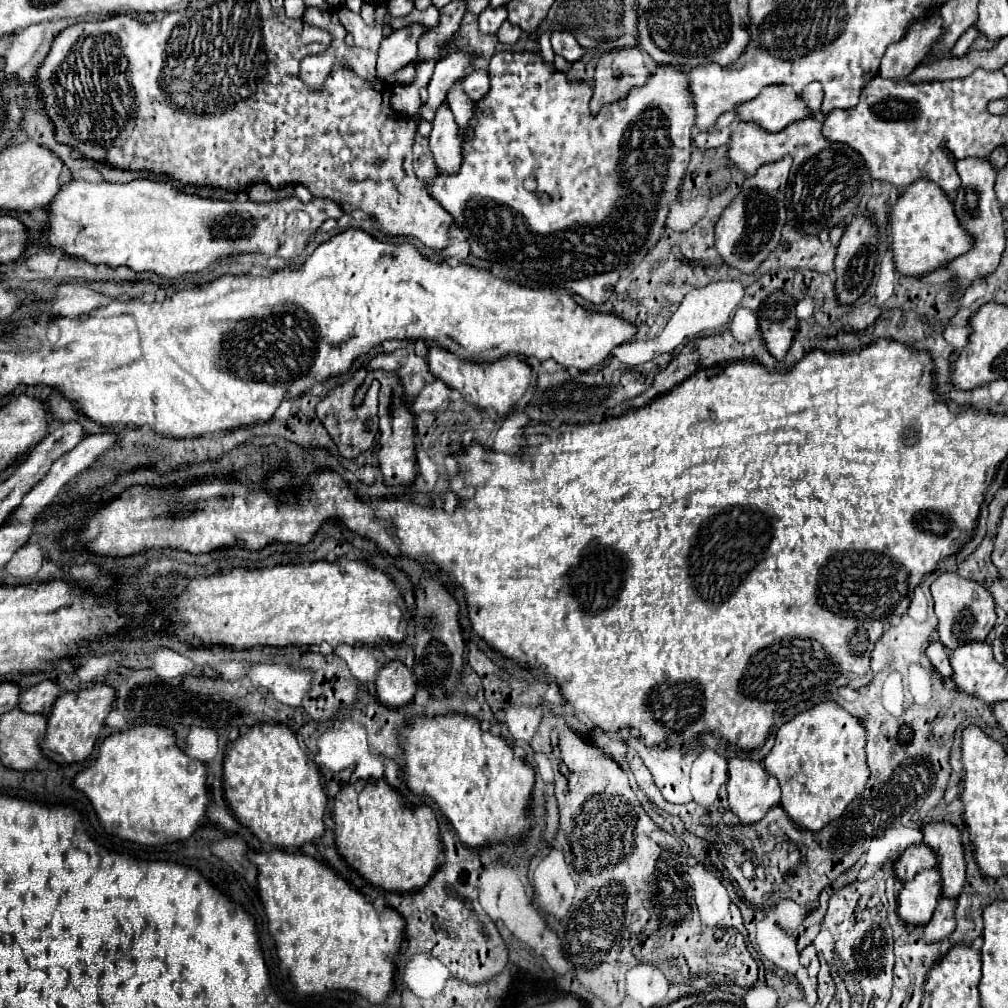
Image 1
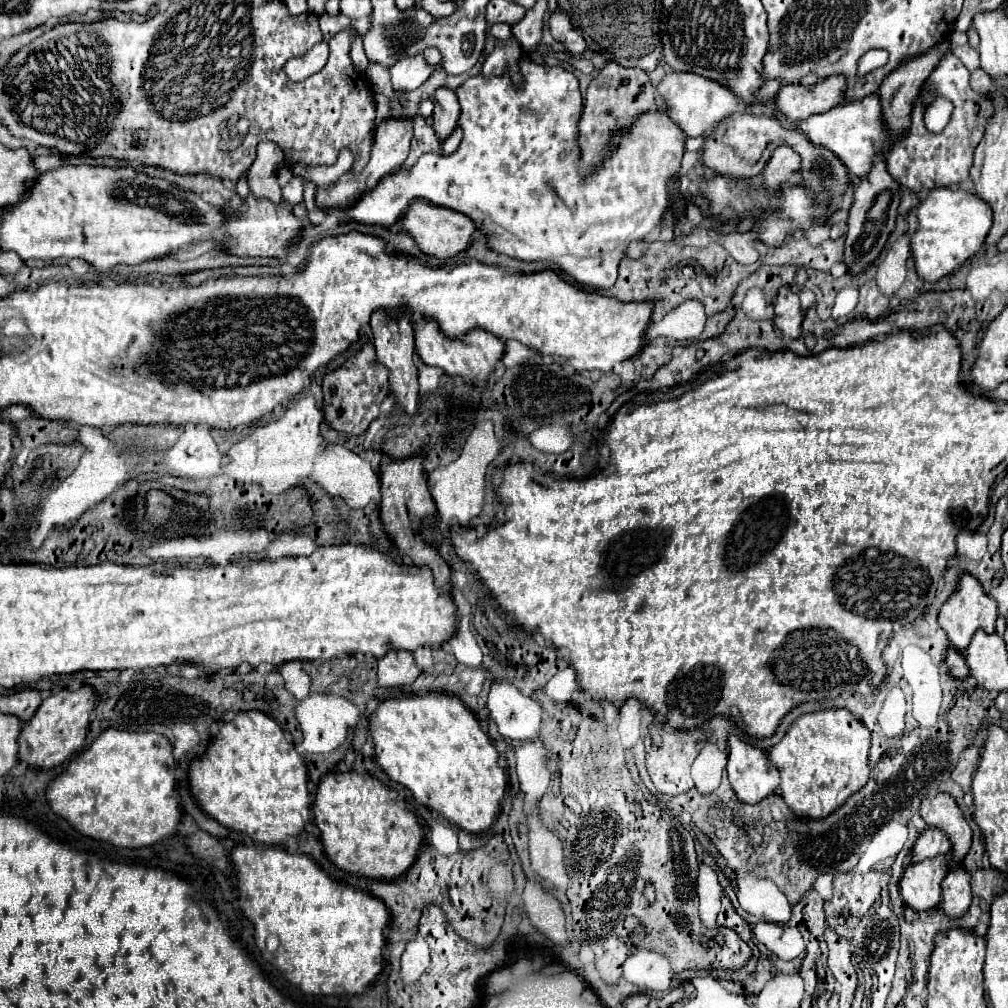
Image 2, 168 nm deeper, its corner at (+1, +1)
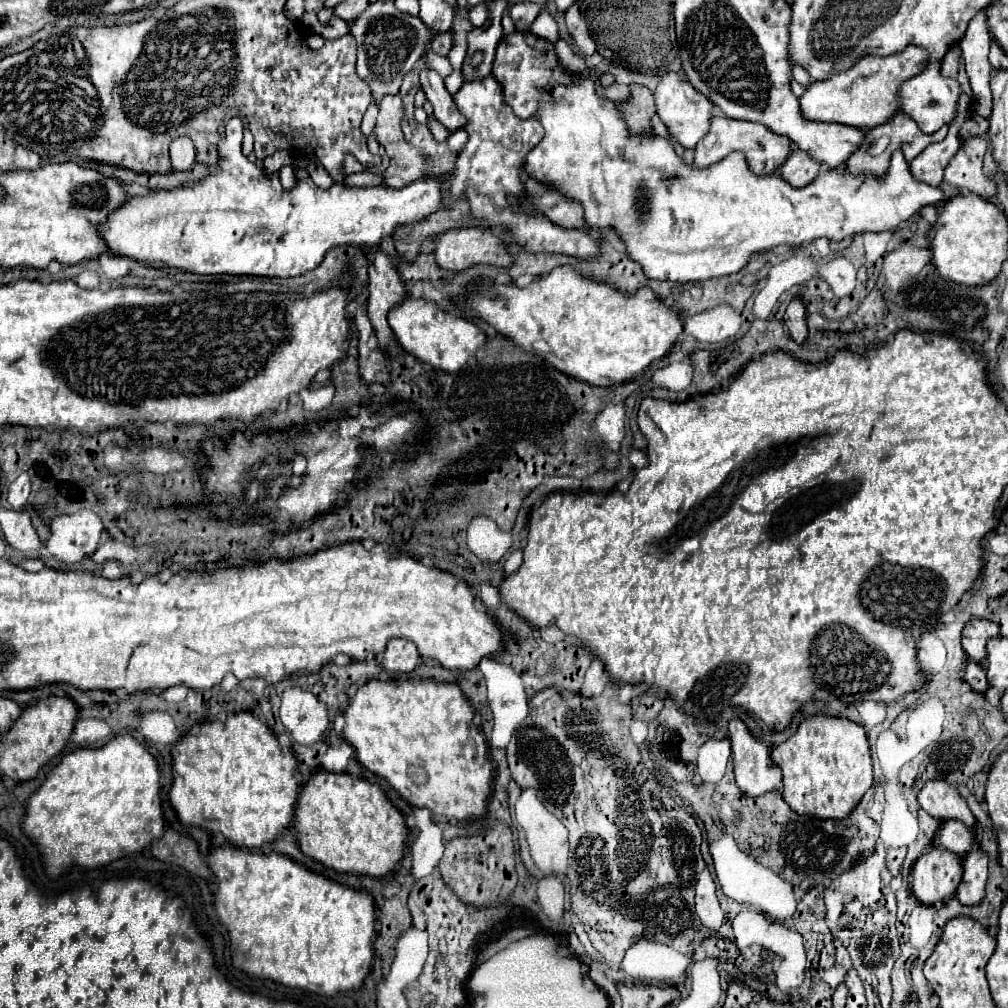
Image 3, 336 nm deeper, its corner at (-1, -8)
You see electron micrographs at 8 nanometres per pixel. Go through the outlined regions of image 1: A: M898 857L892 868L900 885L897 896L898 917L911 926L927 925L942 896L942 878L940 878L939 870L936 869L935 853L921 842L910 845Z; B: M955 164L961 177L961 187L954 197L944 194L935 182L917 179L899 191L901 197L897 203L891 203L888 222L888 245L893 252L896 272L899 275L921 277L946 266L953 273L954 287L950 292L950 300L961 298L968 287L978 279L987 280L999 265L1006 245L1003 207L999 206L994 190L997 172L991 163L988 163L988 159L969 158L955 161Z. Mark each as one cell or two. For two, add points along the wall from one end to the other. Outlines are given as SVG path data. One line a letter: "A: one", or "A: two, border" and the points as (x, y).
A: two, border (935, 868), (921, 870), (911, 880), (907, 880), (900, 885)
B: two, border (953, 197), (951, 202), (955, 218), (970, 237), (971, 244), (966, 252), (945, 265)

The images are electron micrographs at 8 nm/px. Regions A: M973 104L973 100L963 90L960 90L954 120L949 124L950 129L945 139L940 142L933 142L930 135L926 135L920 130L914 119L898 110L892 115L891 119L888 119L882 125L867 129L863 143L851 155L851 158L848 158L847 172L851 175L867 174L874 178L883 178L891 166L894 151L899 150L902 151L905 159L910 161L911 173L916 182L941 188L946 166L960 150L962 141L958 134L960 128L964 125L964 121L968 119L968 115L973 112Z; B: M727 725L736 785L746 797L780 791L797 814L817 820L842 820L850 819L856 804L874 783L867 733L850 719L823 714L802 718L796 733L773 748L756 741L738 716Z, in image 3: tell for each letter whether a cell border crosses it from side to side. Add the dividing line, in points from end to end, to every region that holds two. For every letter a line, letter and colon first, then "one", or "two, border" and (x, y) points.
A: two, border (933, 142), (930, 142), (910, 161)
B: two, border (771, 748), (770, 757), (782, 773), (780, 791)

